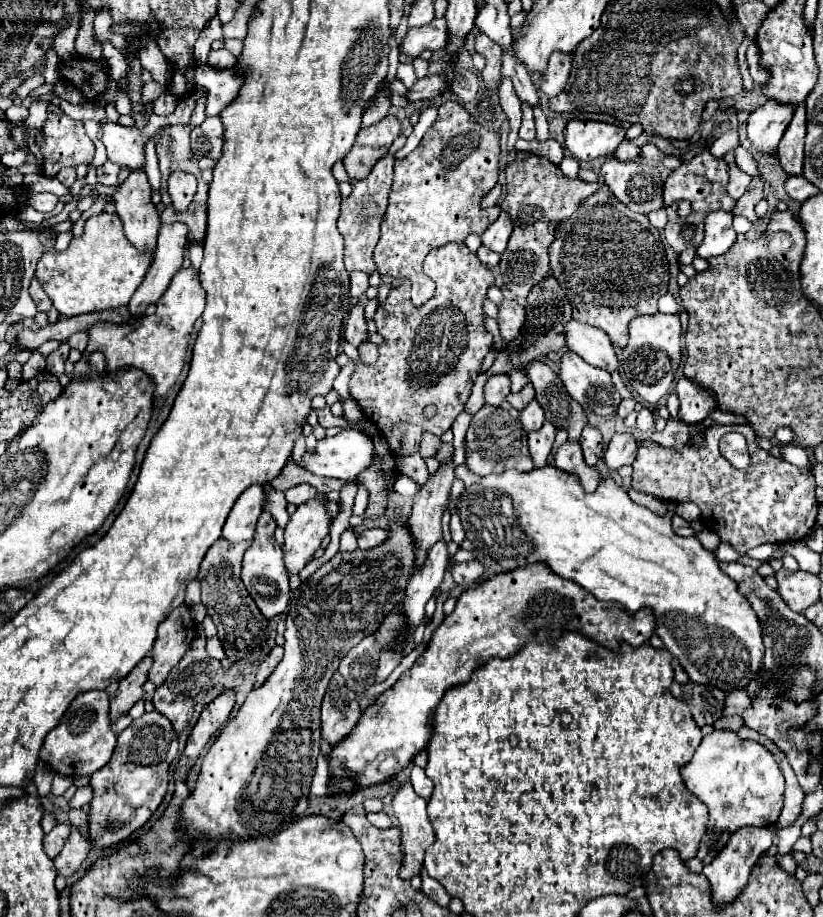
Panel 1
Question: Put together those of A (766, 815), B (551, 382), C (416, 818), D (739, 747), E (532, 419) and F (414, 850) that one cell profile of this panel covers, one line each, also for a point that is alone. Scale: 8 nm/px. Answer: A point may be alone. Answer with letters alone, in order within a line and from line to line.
A D
B
C F
E

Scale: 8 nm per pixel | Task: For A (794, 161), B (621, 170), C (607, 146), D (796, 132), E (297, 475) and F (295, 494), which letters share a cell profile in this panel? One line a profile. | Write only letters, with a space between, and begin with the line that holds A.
A D
B
C
E
F

